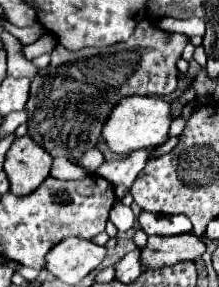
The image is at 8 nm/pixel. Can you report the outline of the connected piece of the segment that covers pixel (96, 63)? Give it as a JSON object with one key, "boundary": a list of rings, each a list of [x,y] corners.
{"boundary":[[[151,21],[139,23],[135,27],[133,35],[123,41],[115,43],[111,47],[95,49],[79,49],[79,51],[67,51],[63,45],[57,45],[51,53],[51,63],[45,69],[39,69],[35,79],[31,81],[31,97],[27,101],[27,129],[29,137],[35,139],[51,157],[65,157],[79,161],[87,149],[95,147],[101,139],[103,123],[107,121],[107,115],[115,109],[115,103],[123,99],[125,95],[171,95],[177,87],[177,61],[183,55],[185,45],[189,43],[187,35],[179,33],[167,33],[159,27],[155,27]]]}

